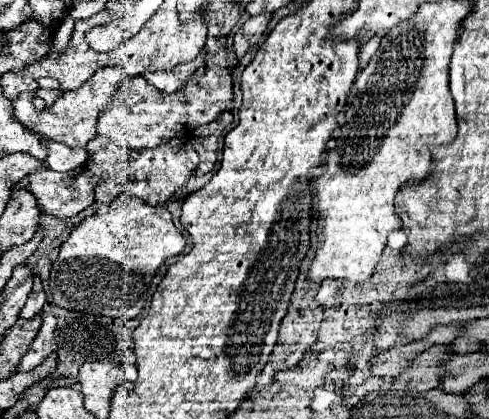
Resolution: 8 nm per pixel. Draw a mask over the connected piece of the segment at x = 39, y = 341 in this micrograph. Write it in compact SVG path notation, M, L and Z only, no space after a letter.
M44 313L42 319L42 327L38 331L38 335L34 337L30 349L26 351L26 355L22 355L16 371L32 371L34 367L38 367L54 349L54 327L56 327L56 317L50 313Z

